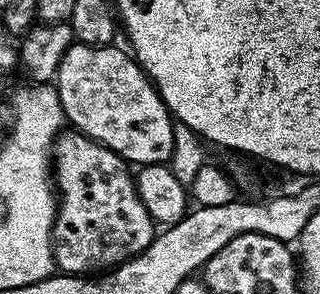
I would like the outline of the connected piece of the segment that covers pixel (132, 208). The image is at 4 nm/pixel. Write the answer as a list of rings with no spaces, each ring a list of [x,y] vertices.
[[[60,133],[53,147],[57,217],[51,229],[51,251],[62,273],[95,276],[144,254],[155,239],[157,223],[149,216],[135,187],[136,175],[123,157],[86,134],[67,133]]]

